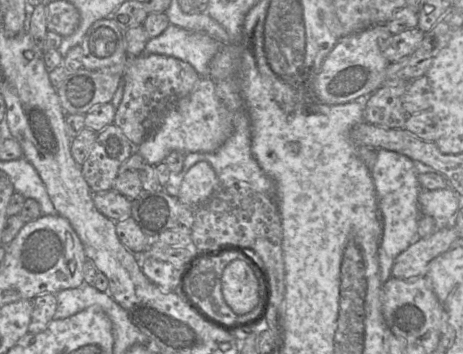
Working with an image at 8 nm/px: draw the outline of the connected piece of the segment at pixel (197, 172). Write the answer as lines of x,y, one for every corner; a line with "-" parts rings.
206,161
197,162
186,173
178,193
178,200
191,208
202,204
220,185
220,181

